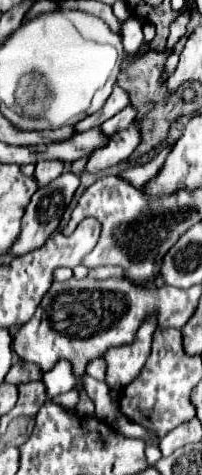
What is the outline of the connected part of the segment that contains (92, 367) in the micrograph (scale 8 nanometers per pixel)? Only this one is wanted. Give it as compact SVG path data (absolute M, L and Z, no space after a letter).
M99 357L99 359L95 359L93 363L87 365L87 375L95 377L99 381L105 381L105 373L107 373L107 363L105 363L103 357Z

